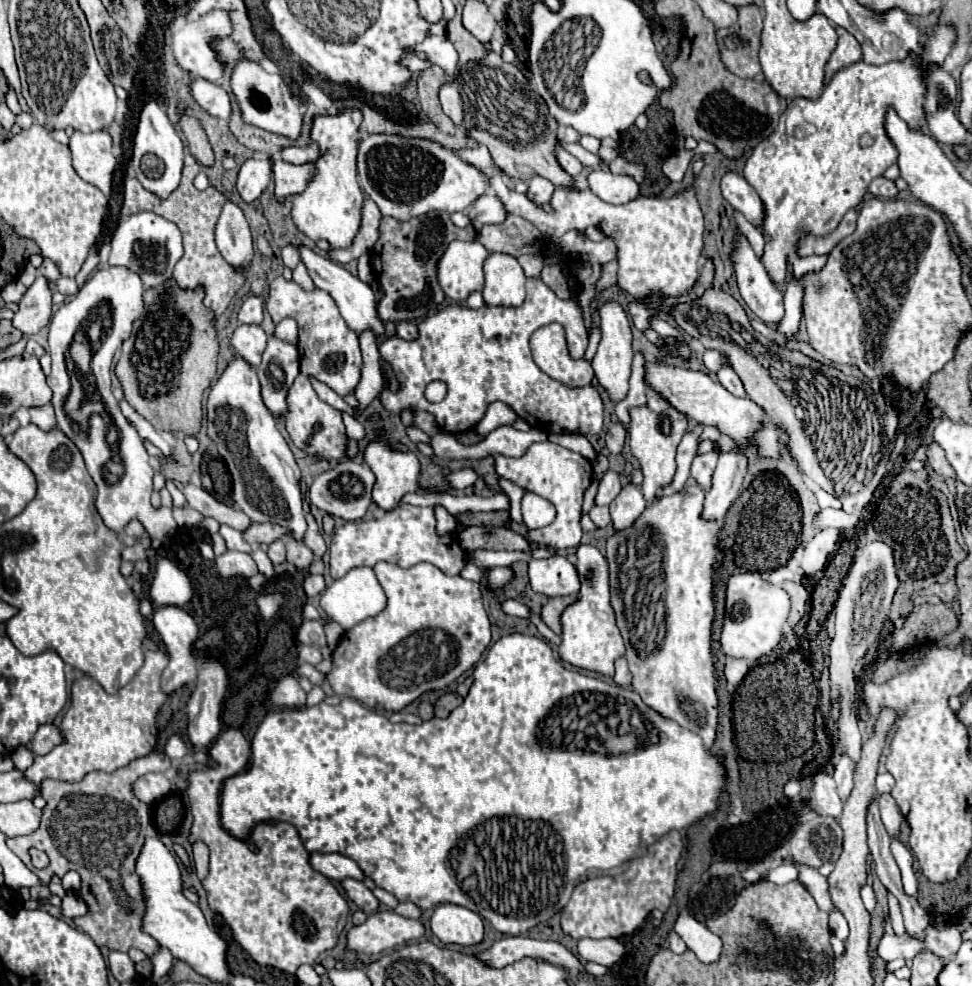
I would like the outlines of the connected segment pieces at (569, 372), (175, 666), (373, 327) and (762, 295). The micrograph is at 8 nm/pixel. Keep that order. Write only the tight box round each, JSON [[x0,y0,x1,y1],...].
[[530,325,594,387],[152,606,198,695],[300,245,384,339],[732,233,784,323]]

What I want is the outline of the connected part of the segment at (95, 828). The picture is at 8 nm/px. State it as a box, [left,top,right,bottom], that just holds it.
[6,753,172,955]

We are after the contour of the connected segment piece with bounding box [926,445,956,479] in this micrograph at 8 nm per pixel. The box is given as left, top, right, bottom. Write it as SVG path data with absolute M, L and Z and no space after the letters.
M930 445L930 447L926 449L926 455L928 455L928 465L930 465L938 475L942 475L942 477L946 477L946 479L956 479L956 473L954 473L952 465L944 459L944 455L942 455L942 451L940 451L938 445Z

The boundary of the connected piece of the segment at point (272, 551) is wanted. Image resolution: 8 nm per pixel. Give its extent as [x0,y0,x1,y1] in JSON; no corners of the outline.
[268,541,286,565]

